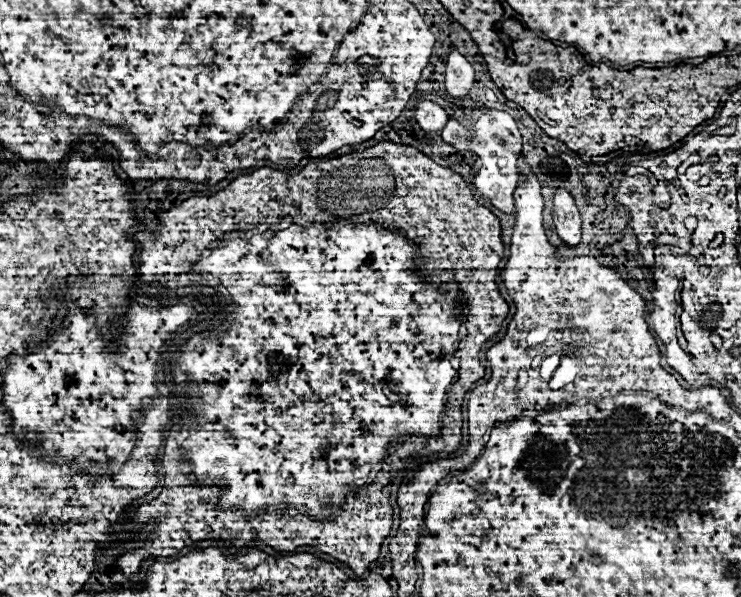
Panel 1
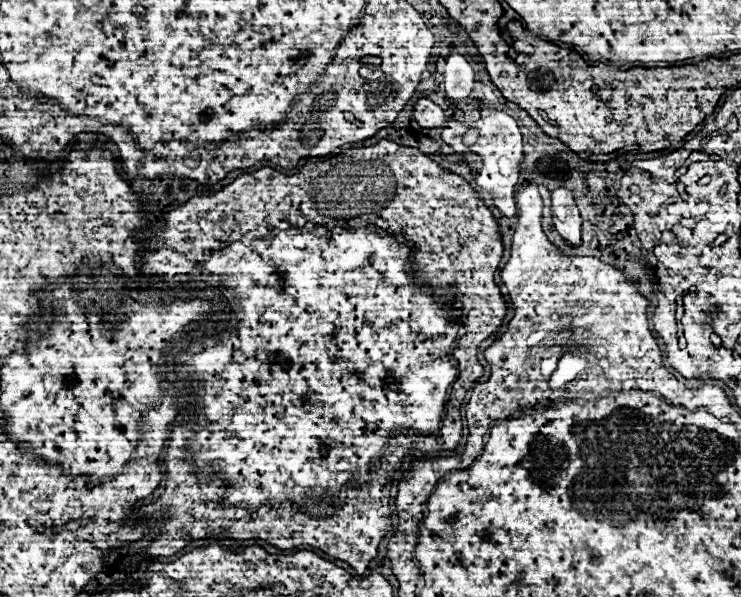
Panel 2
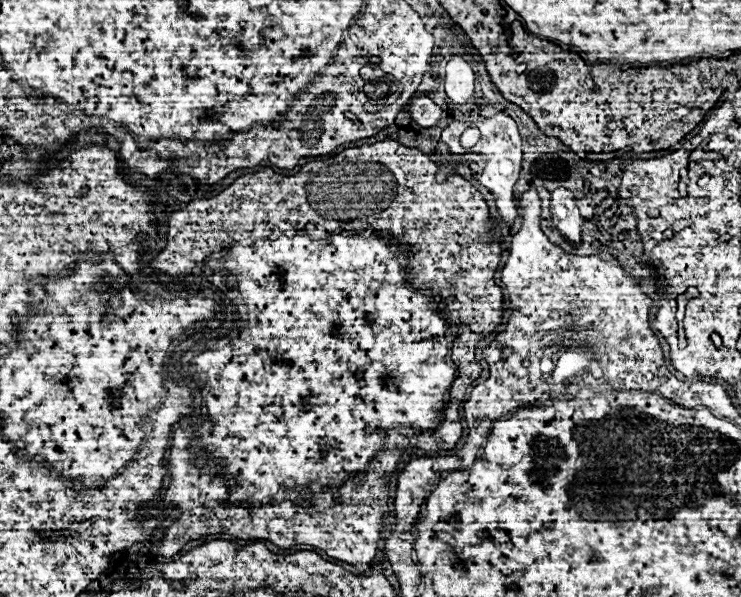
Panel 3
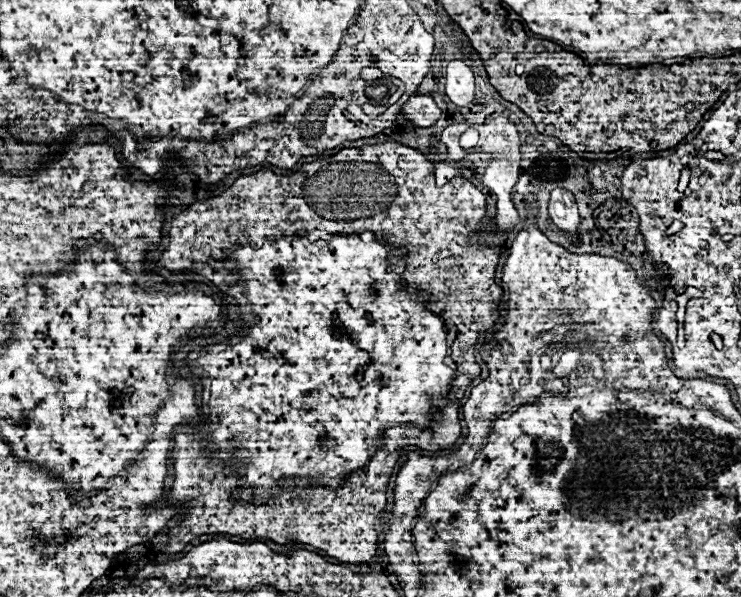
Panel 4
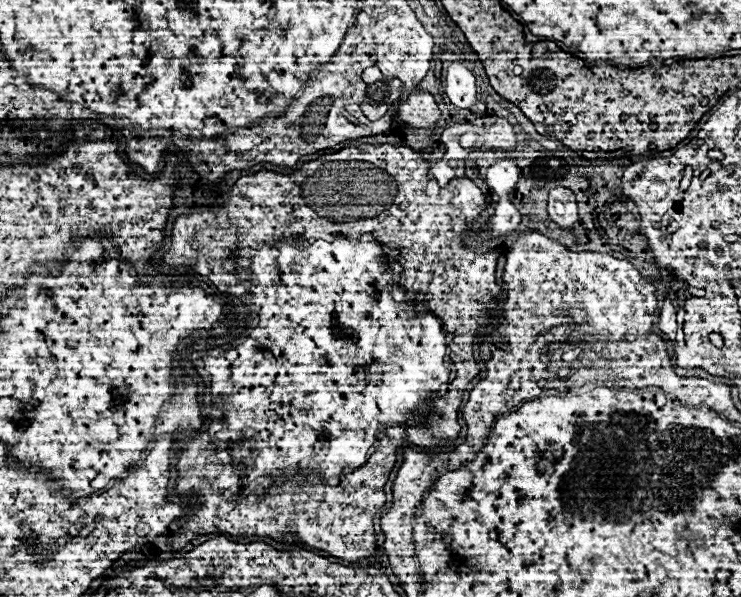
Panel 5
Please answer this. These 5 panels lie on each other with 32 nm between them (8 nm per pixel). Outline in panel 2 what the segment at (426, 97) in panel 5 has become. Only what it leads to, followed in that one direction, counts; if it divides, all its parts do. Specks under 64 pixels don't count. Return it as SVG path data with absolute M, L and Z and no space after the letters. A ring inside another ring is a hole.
M418 98L412 106L412 116L422 128L440 128L444 122L444 110L428 98Z

